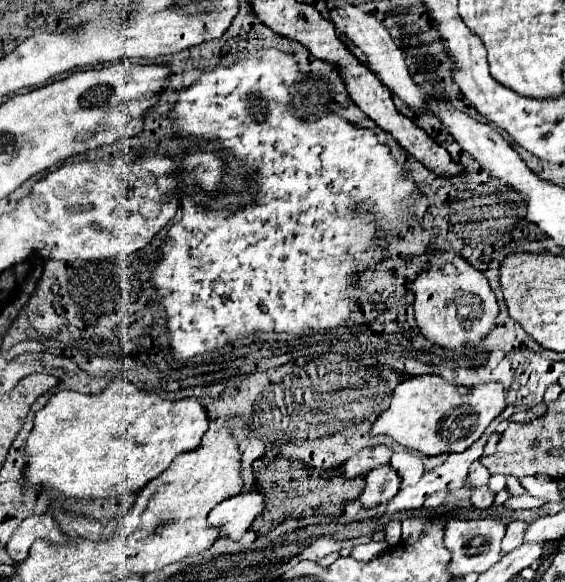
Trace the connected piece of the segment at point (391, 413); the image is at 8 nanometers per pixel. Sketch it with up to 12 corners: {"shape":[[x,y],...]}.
{"shape":[[406,377],[370,435],[422,455],[468,449],[506,407],[500,383]]}

